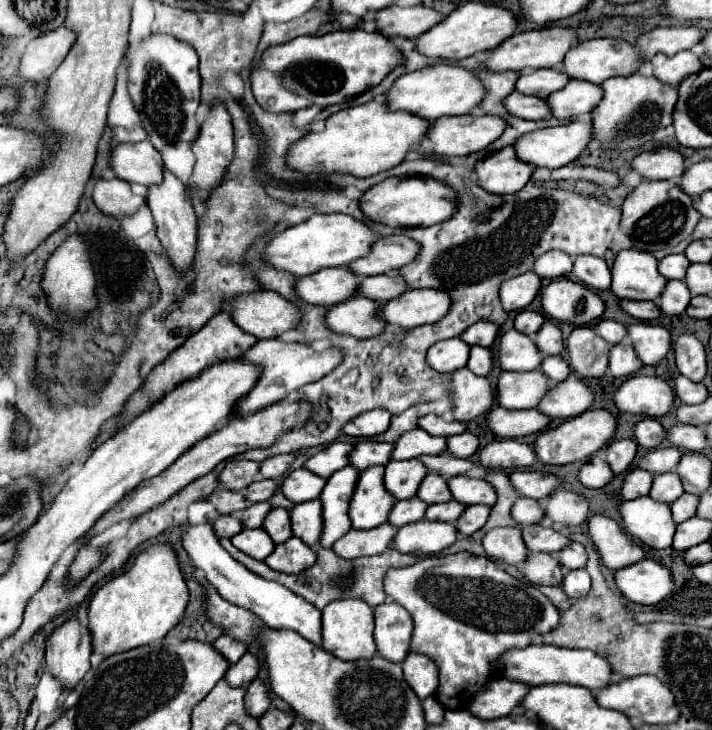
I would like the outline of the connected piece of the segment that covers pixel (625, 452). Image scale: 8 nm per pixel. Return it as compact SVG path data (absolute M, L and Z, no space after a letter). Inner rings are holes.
M631 439L613 441L613 443L605 449L607 463L609 463L609 467L611 467L611 471L613 471L615 475L627 473L627 469L631 467L631 463L633 463L633 459L635 459L635 453L637 453L637 443L631 441Z

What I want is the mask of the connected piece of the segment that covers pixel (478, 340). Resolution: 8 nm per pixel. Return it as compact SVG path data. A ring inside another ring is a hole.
M479 321L475 325L471 325L467 331L463 331L461 339L469 345L481 345L481 347L491 347L495 337L499 333L499 325L491 323L491 321Z

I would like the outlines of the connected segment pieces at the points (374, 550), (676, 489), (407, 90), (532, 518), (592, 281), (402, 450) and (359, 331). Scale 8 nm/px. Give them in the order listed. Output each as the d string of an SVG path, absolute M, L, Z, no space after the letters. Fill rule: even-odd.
M383 523L383 525L379 525L375 529L369 529L369 531L351 529L339 541L335 541L333 551L339 557L345 557L345 559L379 555L379 553L391 549L395 533L397 533L397 529L391 523Z
M663 473L653 479L653 487L651 487L649 497L655 501L661 501L661 503L673 503L683 493L685 491L683 491L679 475L677 473Z
M439 63L439 65L431 65L425 69L401 75L393 83L391 91L387 93L387 103L389 103L389 109L405 109L423 119L435 121L443 115L467 115L471 109L481 105L485 95L487 95L485 85L477 79L477 75L471 69L465 69L461 65Z
M519 497L511 509L511 515L519 525L535 525L535 523L541 523L541 519L545 517L545 509L535 499Z
M579 255L573 263L573 275L593 289L609 289L611 287L611 271L605 259L595 255Z
M415 429L399 437L399 443L395 443L393 459L403 461L419 455L439 455L445 451L447 451L447 441L443 437L433 437L423 429Z
M355 295L347 303L329 307L325 323L335 333L353 335L359 339L371 339L383 333L385 321L379 315L381 303L371 301L363 295Z

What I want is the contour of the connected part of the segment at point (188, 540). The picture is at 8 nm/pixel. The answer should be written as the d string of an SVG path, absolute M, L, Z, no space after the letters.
M211 523L187 525L187 529L183 533L183 547L189 553L193 565L203 569L207 581L217 587L219 595L227 597L229 601L237 603L239 607L245 607L245 609L253 611L255 615L259 615L263 619L263 623L267 627L277 629L277 631L281 631L281 629L295 631L301 637L305 637L307 641L311 641L311 643L321 647L321 611L317 607L313 607L311 603L307 603L305 599L299 599L297 595L293 595L281 583L261 579L259 575L255 575L249 569L245 569L239 561L235 561L219 545L219 539L217 539Z

